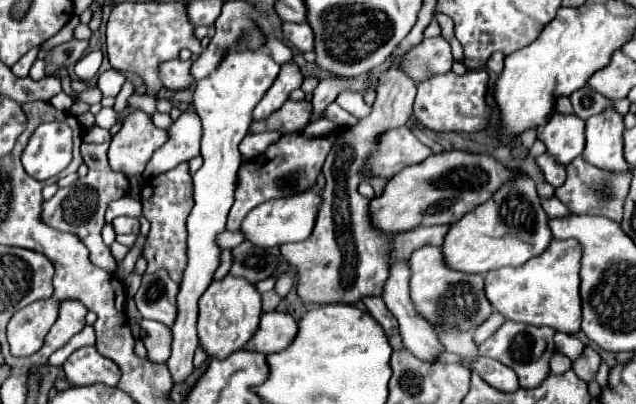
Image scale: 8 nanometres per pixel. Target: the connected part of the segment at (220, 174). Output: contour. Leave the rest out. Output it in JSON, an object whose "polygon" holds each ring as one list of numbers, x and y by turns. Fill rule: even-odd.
{"polygon":[[261,50,255,52,229,52,221,66,207,78,199,80,193,96,195,110,203,122,201,156,203,166,193,174,193,200,195,206,187,218,187,268,179,284,177,294,177,318,173,324,173,350,167,366,171,370,173,382,183,382,193,372,193,352,199,346,197,340,197,300,213,280,215,270,221,264,221,248,217,236,225,232,227,214,233,206,233,196,237,188,237,170,241,166,239,142,249,132,251,112,255,104,263,98,269,86,279,74,279,64,273,62]]}

